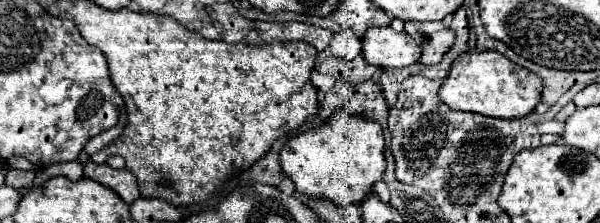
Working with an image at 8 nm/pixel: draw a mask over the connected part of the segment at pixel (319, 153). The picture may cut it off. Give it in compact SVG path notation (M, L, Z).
M336 110L322 126L292 136L282 146L280 164L298 192L312 198L328 198L338 206L358 204L386 170L382 126L372 118L350 118Z

